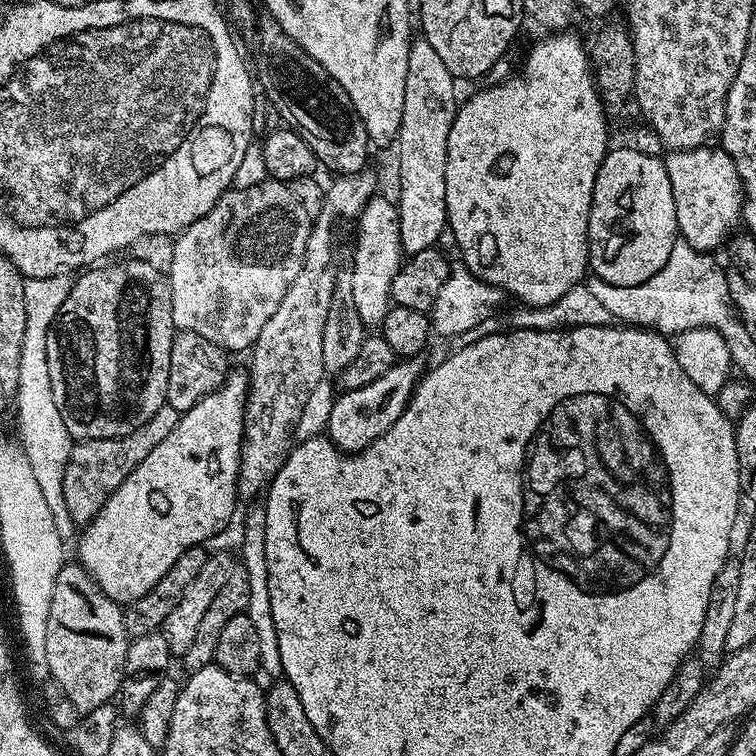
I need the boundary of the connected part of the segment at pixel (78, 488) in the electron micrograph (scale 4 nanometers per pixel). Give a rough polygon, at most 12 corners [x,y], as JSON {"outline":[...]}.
{"outline":[[165,402],[138,430],[73,443],[62,493],[96,517],[181,415]]}

